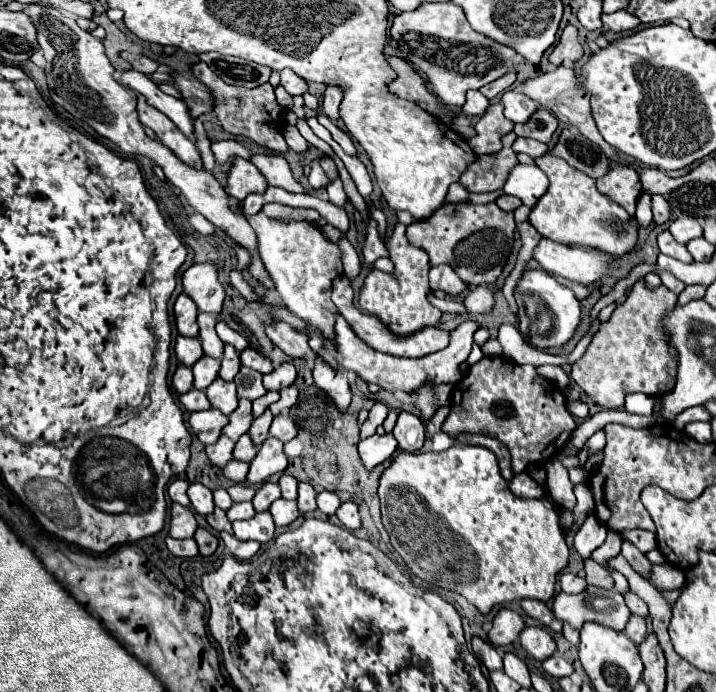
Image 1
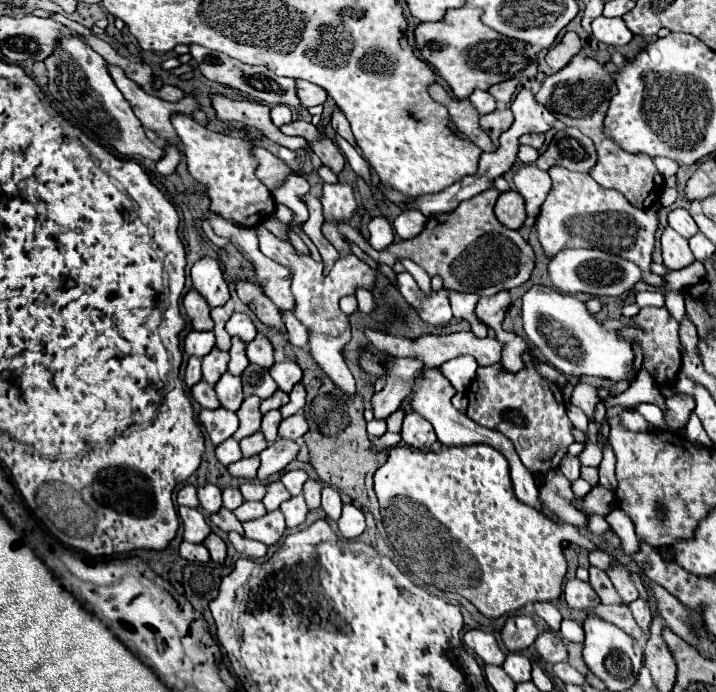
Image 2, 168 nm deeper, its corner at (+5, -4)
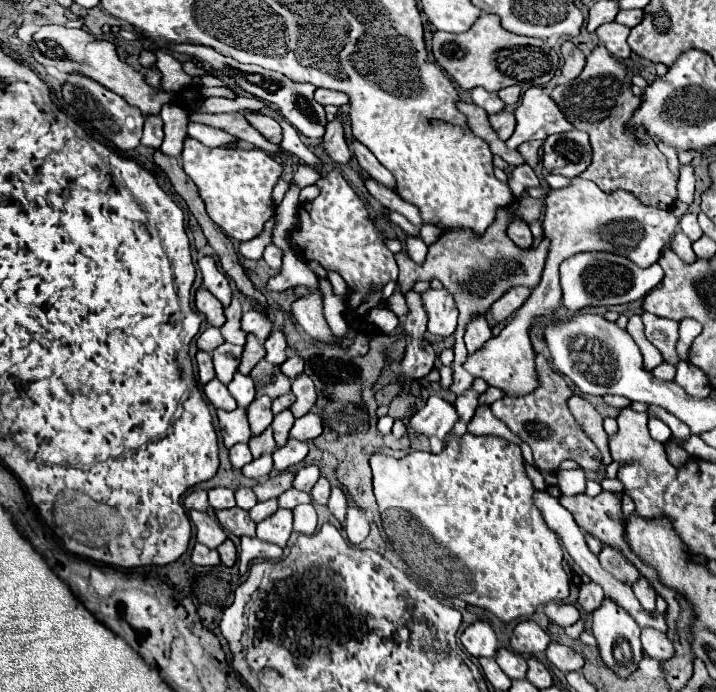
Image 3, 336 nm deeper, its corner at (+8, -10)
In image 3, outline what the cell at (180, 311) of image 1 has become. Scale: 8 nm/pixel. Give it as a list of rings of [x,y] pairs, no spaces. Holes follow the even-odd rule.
[[[198,288],[194,294],[194,304],[196,304],[196,310],[206,318],[206,322],[210,326],[220,328],[224,324],[224,314],[222,314],[224,308],[208,290]]]

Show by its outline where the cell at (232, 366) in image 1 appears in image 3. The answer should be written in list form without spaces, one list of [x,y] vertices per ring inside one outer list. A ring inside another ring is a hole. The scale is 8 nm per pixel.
[[[248,334],[248,336],[246,336],[246,346],[244,346],[244,352],[242,352],[242,358],[240,358],[238,372],[250,374],[250,370],[252,370],[262,358],[264,358],[264,346],[256,340],[256,336]]]

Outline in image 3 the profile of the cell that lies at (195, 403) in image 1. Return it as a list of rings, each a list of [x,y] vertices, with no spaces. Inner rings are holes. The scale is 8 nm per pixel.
[[[216,378],[210,380],[208,384],[202,386],[202,392],[204,396],[208,398],[208,402],[218,408],[218,410],[234,410],[236,408],[236,402],[234,398],[230,396],[230,392],[226,390],[226,386],[222,382],[218,382]]]

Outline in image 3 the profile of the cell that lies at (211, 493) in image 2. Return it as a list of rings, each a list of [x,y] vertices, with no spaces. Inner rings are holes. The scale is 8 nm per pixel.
[[[212,488],[212,490],[208,490],[208,502],[210,502],[210,508],[214,508],[214,510],[232,508],[232,506],[236,506],[234,490],[230,490],[230,488]]]

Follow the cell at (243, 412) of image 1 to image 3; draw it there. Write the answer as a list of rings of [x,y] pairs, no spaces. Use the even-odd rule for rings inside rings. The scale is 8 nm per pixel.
[[[256,396],[256,400],[246,408],[252,436],[260,436],[270,426],[270,422],[274,418],[270,404],[272,404],[272,400],[268,396]]]

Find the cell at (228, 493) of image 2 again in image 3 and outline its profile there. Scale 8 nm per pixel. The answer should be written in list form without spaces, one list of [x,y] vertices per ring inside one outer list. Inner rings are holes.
[[[240,488],[240,490],[236,490],[234,496],[236,496],[236,506],[242,510],[250,510],[258,502],[252,488]]]

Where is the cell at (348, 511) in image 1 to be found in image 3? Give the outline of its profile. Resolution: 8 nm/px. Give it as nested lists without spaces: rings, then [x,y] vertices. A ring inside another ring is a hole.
[[[348,508],[346,522],[344,522],[344,532],[348,536],[350,544],[360,544],[368,536],[368,520],[364,518],[364,512],[360,508]]]

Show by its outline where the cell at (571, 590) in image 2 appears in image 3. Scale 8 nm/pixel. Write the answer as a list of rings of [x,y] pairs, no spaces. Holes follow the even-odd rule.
[[[588,582],[580,586],[580,594],[578,594],[578,608],[582,612],[594,612],[596,608],[600,608],[600,604],[604,602],[604,592],[598,584]]]

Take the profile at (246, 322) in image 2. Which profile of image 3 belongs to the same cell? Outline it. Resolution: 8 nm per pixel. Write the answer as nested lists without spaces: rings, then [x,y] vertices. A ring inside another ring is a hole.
[[[250,310],[250,312],[244,312],[242,314],[242,320],[240,320],[242,328],[246,334],[254,334],[260,342],[264,342],[272,330],[272,324],[268,322],[268,318],[264,316],[264,312],[260,310]]]

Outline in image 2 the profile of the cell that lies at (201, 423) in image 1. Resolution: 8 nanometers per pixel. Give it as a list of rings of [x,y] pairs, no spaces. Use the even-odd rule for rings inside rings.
[[[217,408],[217,410],[201,410],[199,416],[201,426],[205,428],[207,436],[211,438],[211,442],[215,446],[219,446],[221,442],[225,442],[227,438],[231,438],[237,428],[239,428],[239,418],[235,412],[227,410],[227,408]]]

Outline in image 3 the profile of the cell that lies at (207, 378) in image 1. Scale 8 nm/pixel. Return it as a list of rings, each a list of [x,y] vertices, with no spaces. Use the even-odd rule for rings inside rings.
[[[222,344],[220,348],[216,348],[212,352],[212,362],[214,362],[214,372],[216,378],[222,384],[228,384],[240,364],[240,356],[242,356],[242,348],[234,346],[234,344]]]

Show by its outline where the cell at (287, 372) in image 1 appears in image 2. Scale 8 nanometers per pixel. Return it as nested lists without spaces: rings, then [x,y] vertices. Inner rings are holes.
[[[295,360],[277,362],[271,366],[269,372],[275,378],[275,382],[279,384],[279,390],[283,388],[283,392],[291,392],[295,382],[301,382],[301,378],[303,378],[303,372]]]

